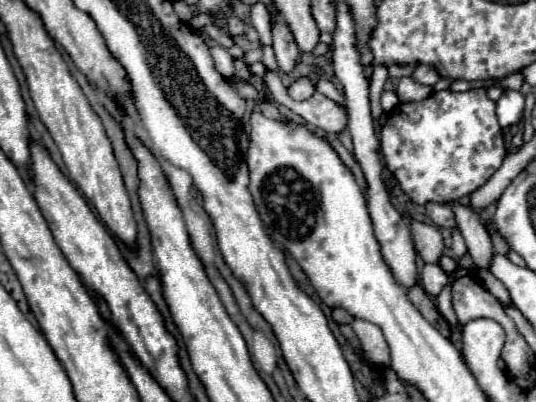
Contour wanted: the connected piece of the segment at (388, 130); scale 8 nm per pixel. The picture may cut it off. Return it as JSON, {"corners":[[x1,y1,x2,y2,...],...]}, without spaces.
{"corners":[[470,89,464,93,434,91,428,99,416,103,400,103,392,109,388,121,380,133,380,149,388,169,400,181,402,191,418,205,426,205,428,201,436,203,452,203,462,199,464,195,474,193,482,187,502,165,506,155,502,127,494,113,496,103,486,97,486,89]]}

